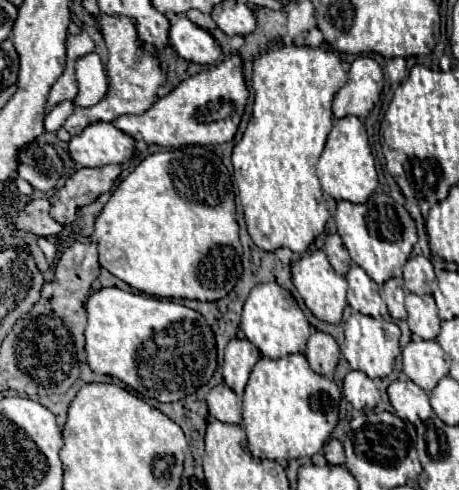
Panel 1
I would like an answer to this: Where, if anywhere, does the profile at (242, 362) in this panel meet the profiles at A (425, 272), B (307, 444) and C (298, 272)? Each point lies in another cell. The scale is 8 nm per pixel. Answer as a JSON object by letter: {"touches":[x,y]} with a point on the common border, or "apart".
{"A":"apart","B":{"touches":[249,376]},"C":"apart"}

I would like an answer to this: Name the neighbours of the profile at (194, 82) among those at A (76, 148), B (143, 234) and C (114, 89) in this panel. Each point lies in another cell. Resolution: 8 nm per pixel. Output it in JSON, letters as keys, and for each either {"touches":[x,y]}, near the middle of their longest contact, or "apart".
{"A":{"touches":[124,131]},"B":{"touches":[183,146]},"C":{"touches":[134,113]}}

